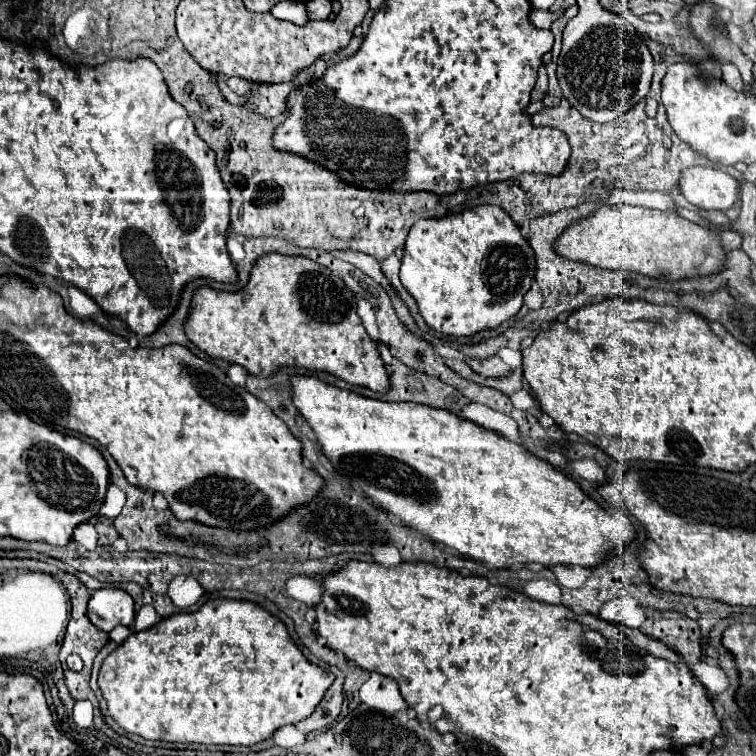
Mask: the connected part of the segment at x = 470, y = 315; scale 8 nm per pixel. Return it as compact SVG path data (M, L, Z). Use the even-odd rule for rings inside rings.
M480 205L442 219L420 219L406 237L400 267L400 281L418 303L426 325L452 337L472 337L476 333L496 329L504 321L512 319L520 311L534 275L536 259L532 247L522 237L510 215L496 205Z

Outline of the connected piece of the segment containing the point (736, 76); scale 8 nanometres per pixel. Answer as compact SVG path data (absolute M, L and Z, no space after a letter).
M722 61L722 71L724 71L722 79L724 79L732 89L736 89L736 91L742 91L742 89L744 89L744 83L742 83L742 79L740 79L740 73L738 73L738 69L736 69L734 65Z

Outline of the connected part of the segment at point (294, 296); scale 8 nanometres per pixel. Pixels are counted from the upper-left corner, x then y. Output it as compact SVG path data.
M270 253L258 259L250 273L248 285L240 293L202 287L194 295L192 313L186 321L186 335L200 351L208 353L210 357L240 365L256 377L270 377L282 367L302 367L308 371L326 371L350 385L366 387L376 393L386 393L390 389L388 371L380 357L378 343L370 339L360 315L356 313L354 293L330 269L310 259Z

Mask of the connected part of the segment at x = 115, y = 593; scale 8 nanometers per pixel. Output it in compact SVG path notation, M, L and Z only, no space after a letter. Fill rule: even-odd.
M100 589L94 591L88 603L88 617L92 625L110 633L116 625L132 625L134 601L122 589Z

